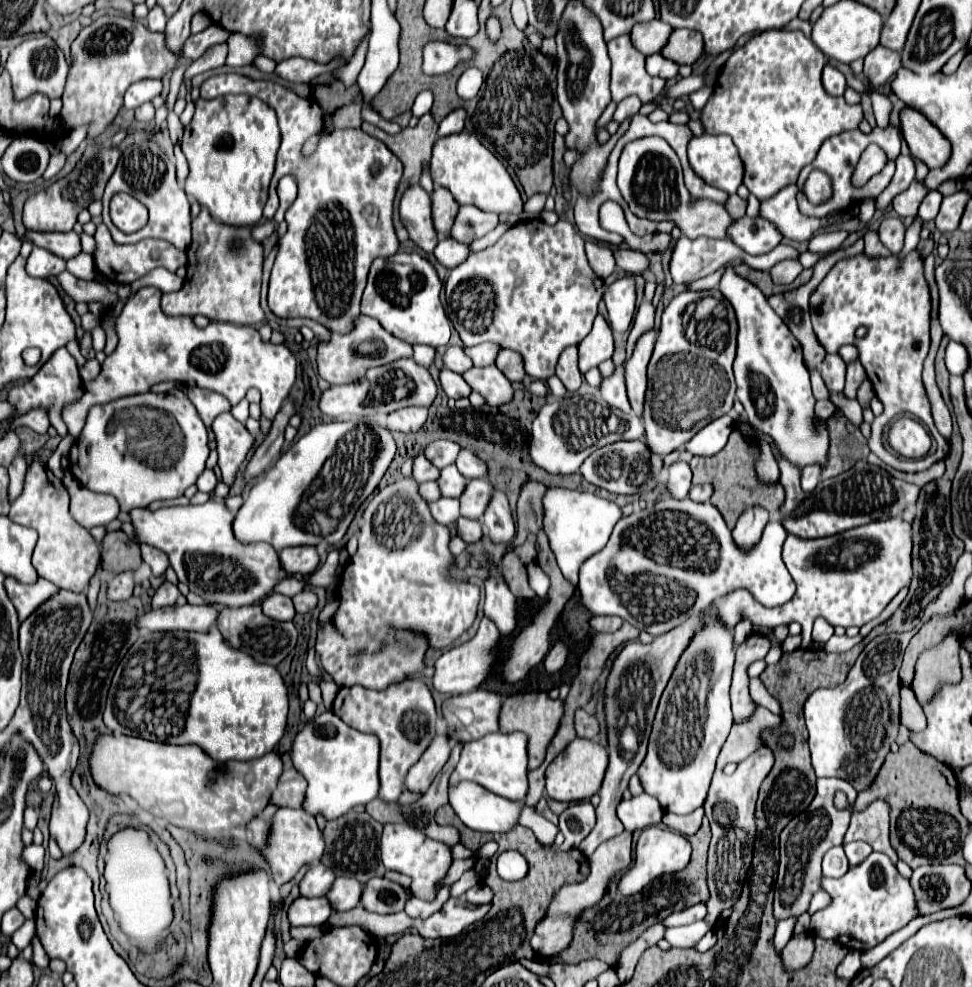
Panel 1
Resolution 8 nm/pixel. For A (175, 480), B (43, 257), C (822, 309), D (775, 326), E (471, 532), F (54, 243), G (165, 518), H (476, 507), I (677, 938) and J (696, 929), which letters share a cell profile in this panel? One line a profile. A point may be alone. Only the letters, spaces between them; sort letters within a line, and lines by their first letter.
A
B
C
D
E
F
G
H
I J

